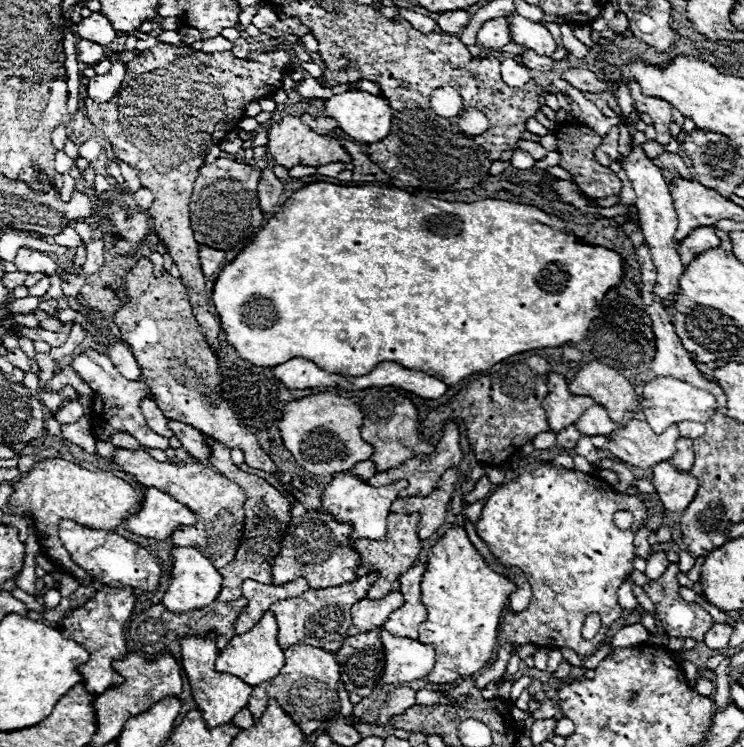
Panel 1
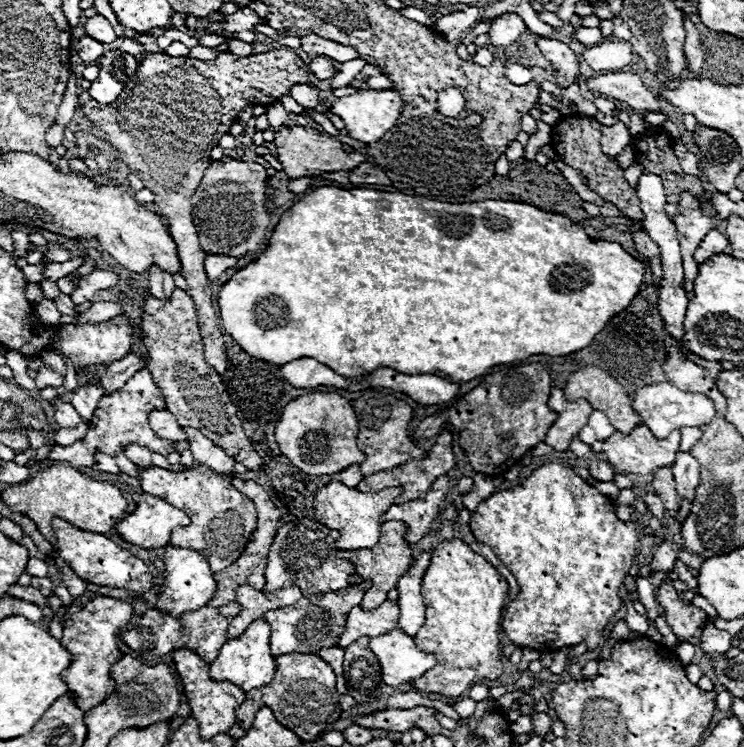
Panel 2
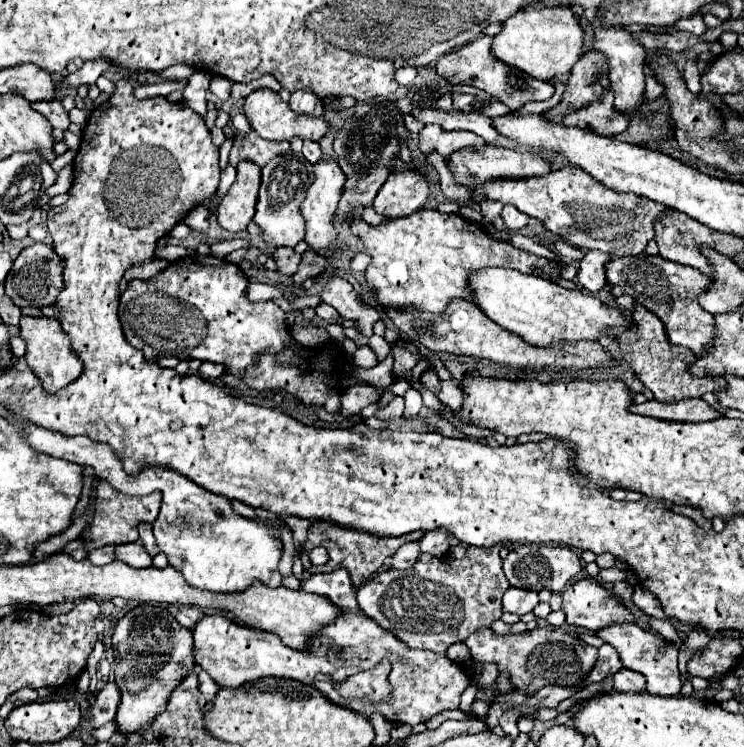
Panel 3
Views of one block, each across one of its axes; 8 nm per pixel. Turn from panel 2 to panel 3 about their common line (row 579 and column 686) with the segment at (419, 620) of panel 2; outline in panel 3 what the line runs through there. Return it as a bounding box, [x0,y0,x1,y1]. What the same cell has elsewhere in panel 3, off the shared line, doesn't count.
[628,400,722,422]

